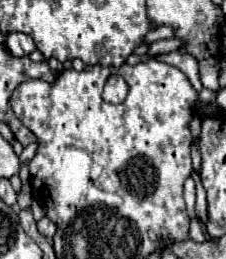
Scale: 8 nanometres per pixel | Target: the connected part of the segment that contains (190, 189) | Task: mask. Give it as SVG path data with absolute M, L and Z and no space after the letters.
M190 175L184 183L184 194L186 210L189 216L189 219L196 218L195 213L195 202L196 202L196 188L193 177Z

